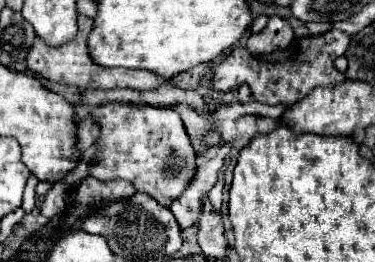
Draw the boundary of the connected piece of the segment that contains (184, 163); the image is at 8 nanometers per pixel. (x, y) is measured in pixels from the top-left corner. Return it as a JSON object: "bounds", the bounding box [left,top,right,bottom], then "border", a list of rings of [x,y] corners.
{"bounds":[89,103,195,205],"border":[[[107,103],[93,111],[93,117],[101,125],[101,135],[97,143],[97,157],[101,161],[97,165],[89,165],[89,171],[95,179],[125,179],[135,185],[135,191],[151,195],[159,205],[169,205],[169,201],[177,199],[181,191],[189,185],[195,173],[195,149],[185,133],[183,121],[177,111],[149,105],[133,105],[133,103]]]}

